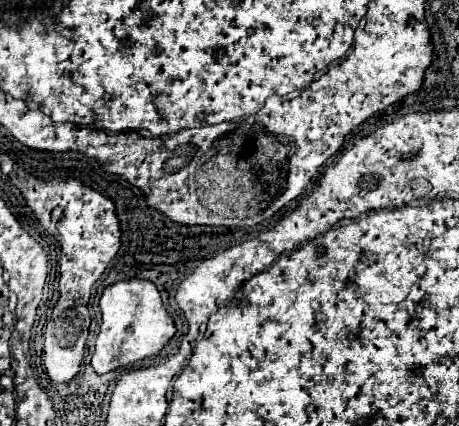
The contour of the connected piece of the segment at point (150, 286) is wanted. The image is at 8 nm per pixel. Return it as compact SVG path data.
M144 279L118 281L106 287L100 297L100 311L102 325L96 337L96 351L92 355L92 367L98 375L160 353L160 349L176 333L174 321L166 313L158 289L154 287L154 283Z

